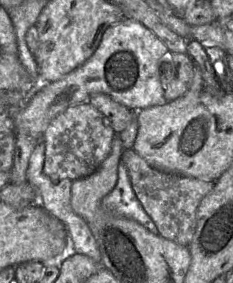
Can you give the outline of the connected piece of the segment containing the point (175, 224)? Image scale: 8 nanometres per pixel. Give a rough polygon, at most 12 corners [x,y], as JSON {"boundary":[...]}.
{"boundary":[[124,149],[133,191],[163,238],[189,247],[215,182]]}

